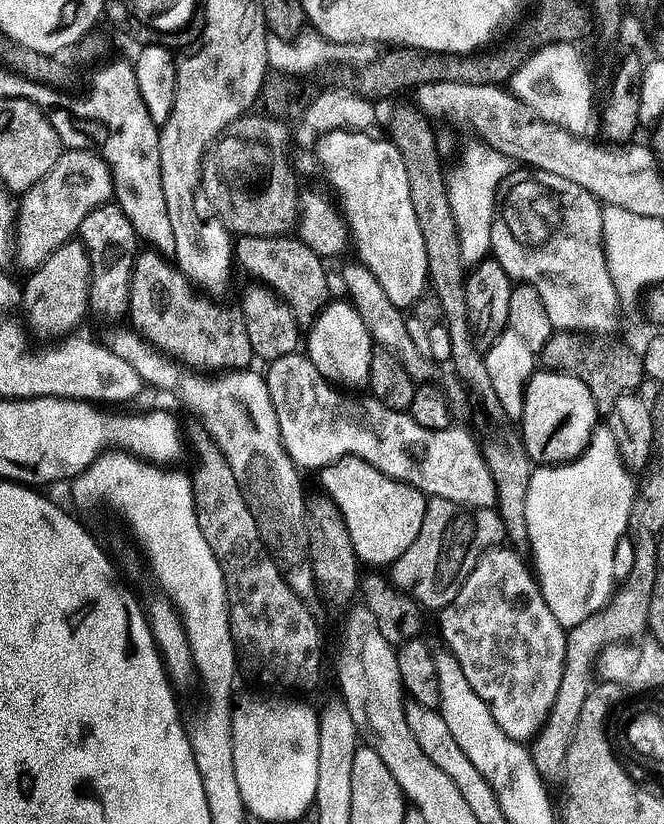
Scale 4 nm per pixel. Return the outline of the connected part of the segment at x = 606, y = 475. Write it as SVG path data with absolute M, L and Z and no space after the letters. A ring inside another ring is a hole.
M607 426L598 427L587 450L571 462L540 466L533 471L526 502L531 563L540 593L544 596L546 606L550 606L550 614L554 614L554 618L566 630L577 628L607 608L618 591L616 555L620 552L620 543L623 540L625 543L633 527L638 501L638 480L636 484L632 476L635 476L633 469L625 464L612 429Z

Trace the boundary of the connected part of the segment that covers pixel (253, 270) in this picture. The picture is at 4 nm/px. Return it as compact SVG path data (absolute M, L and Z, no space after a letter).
M246 236L237 239L234 244L234 260L239 263L252 276L257 276L259 283L263 287L273 291L284 303L292 308L292 313L296 315L301 329L311 329L317 317L330 303L328 297L328 272L324 269L325 261L317 256L316 251L309 248L303 240L299 238L258 238L257 236Z

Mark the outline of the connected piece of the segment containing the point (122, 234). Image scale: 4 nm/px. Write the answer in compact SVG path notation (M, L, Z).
M113 202L95 208L78 229L78 239L92 258L92 291L90 304L104 316L124 316L130 312L132 302L132 275L136 269L136 257L142 248L130 218L120 205Z

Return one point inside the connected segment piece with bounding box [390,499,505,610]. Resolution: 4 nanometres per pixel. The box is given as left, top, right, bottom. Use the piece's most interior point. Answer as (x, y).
(453, 540)

